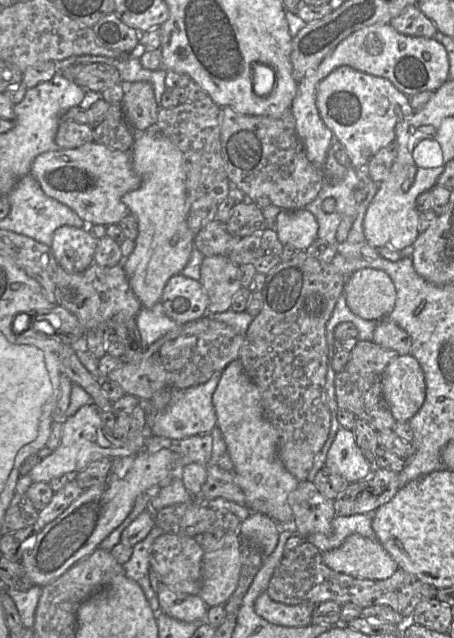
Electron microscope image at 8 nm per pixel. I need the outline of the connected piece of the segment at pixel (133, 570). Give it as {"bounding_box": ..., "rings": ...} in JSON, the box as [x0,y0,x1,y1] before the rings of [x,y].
{"bounding_box":[123,525,164,613],"rings":[[[155,525],[143,540],[133,546],[130,559],[123,565],[125,575],[139,584],[155,613],[159,612],[160,606],[158,594],[152,589],[149,579],[149,555],[156,538],[164,533],[162,528]]]}

